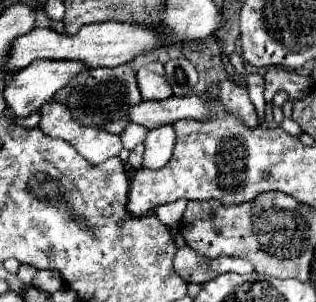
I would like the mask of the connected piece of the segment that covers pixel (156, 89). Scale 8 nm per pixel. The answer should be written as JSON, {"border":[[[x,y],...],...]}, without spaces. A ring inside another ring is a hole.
{"border":[[[148,64],[148,68],[140,68],[136,72],[136,80],[138,80],[138,88],[144,100],[164,100],[172,94],[166,82],[162,64],[156,64],[156,66]]]}

